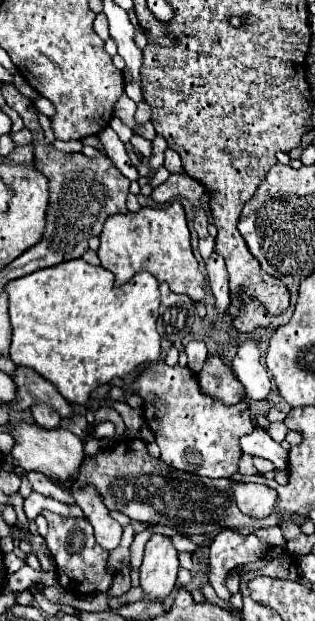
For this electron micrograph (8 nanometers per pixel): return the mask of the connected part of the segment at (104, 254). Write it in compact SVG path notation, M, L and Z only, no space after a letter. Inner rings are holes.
M179 200L167 208L141 208L137 214L115 214L105 222L99 238L101 248L97 254L101 266L113 272L115 286L123 286L137 272L147 270L157 278L157 282L167 282L171 292L187 294L193 302L201 302L205 298L205 278L193 256L189 242L191 236Z

